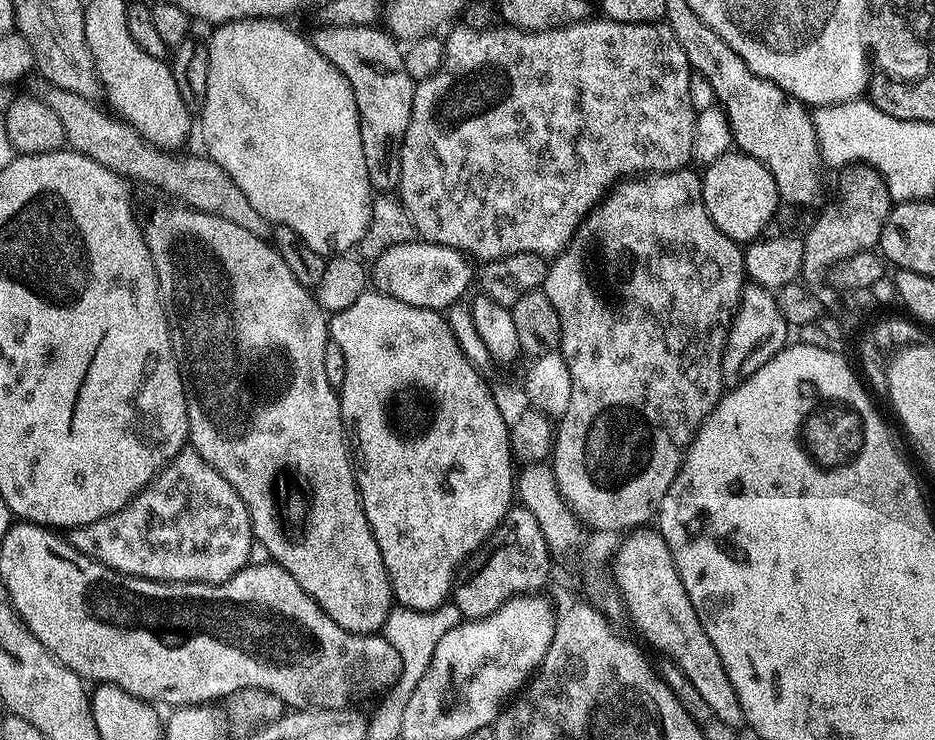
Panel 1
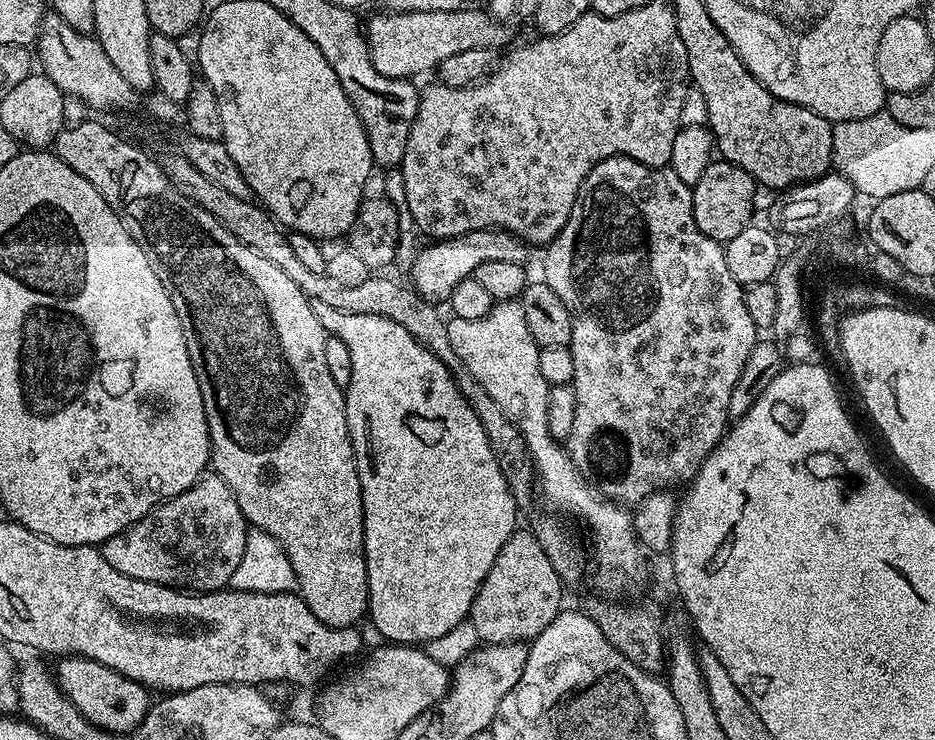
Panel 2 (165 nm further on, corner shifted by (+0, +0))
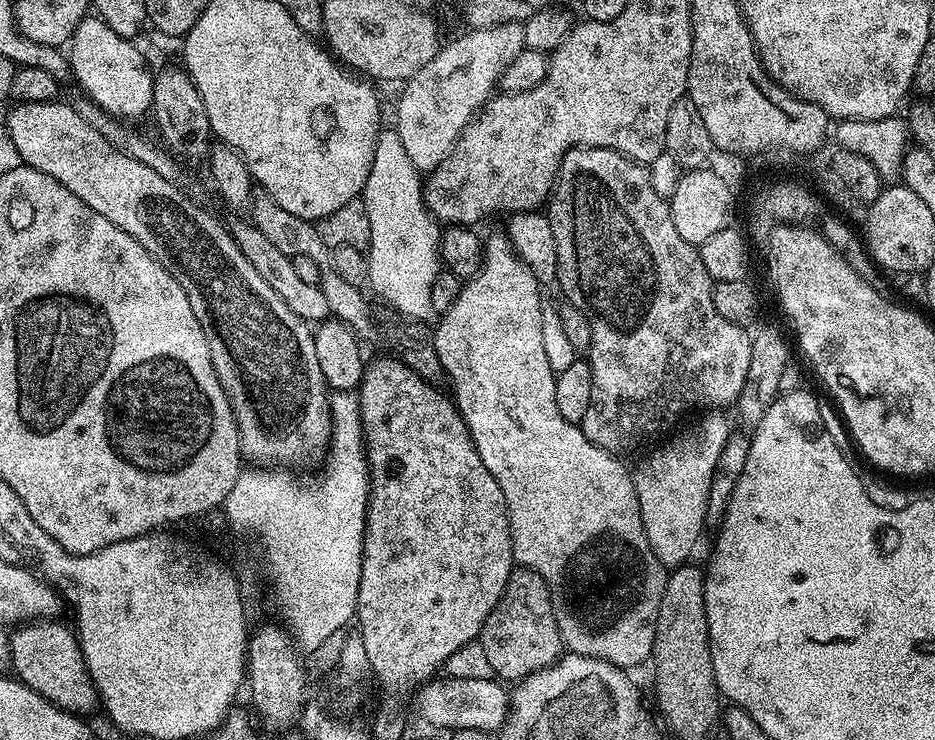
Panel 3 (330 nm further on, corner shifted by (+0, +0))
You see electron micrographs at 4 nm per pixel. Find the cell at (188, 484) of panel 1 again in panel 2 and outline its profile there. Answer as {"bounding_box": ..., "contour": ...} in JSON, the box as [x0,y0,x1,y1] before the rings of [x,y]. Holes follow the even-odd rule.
{"bounding_box":[99,474,250,594],"contour":[[[205,474],[194,482],[194,486],[190,486],[190,490],[182,490],[182,494],[150,510],[150,514],[134,522],[134,526],[114,534],[114,538],[99,545],[99,550],[102,558],[106,558],[106,562],[110,562],[114,570],[118,570],[118,574],[126,574],[142,582],[167,584],[177,590],[191,590],[196,594],[218,592],[231,585],[234,570],[238,570],[238,562],[242,562],[249,531],[250,525],[245,520],[230,486],[226,486],[226,482],[222,482],[218,475]]]}

